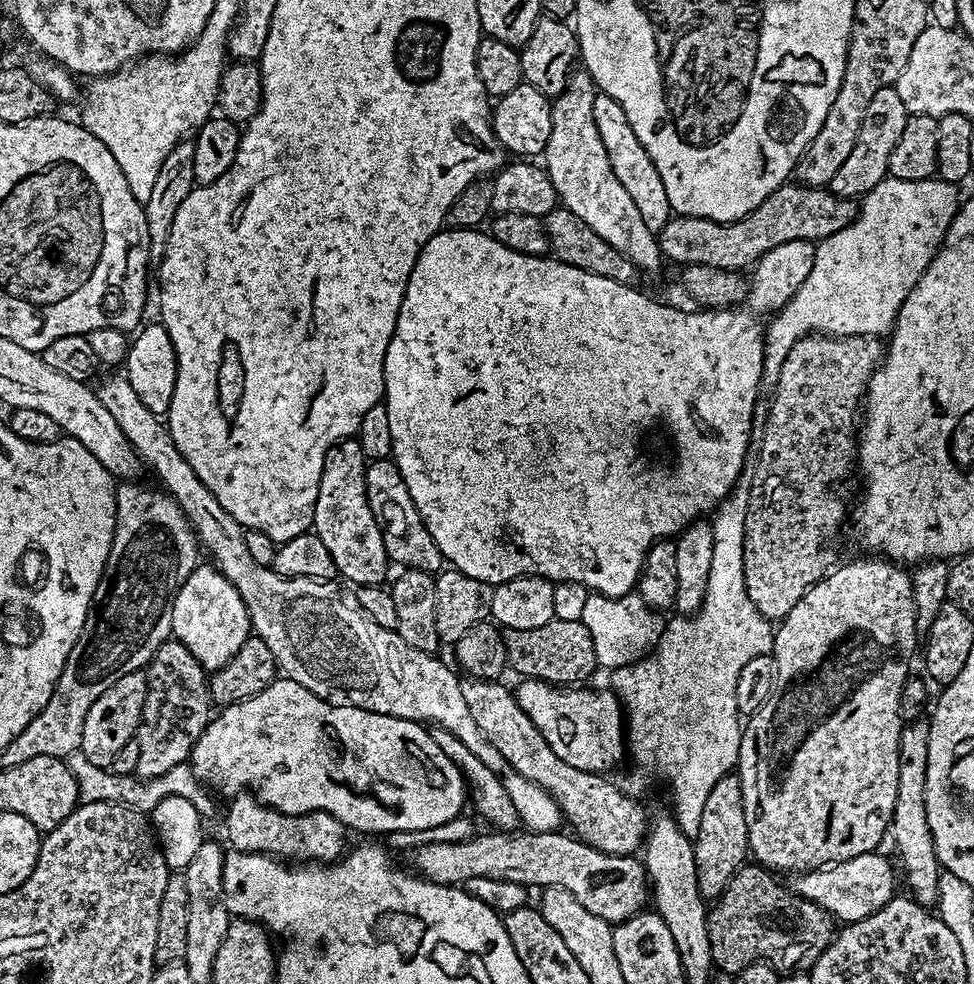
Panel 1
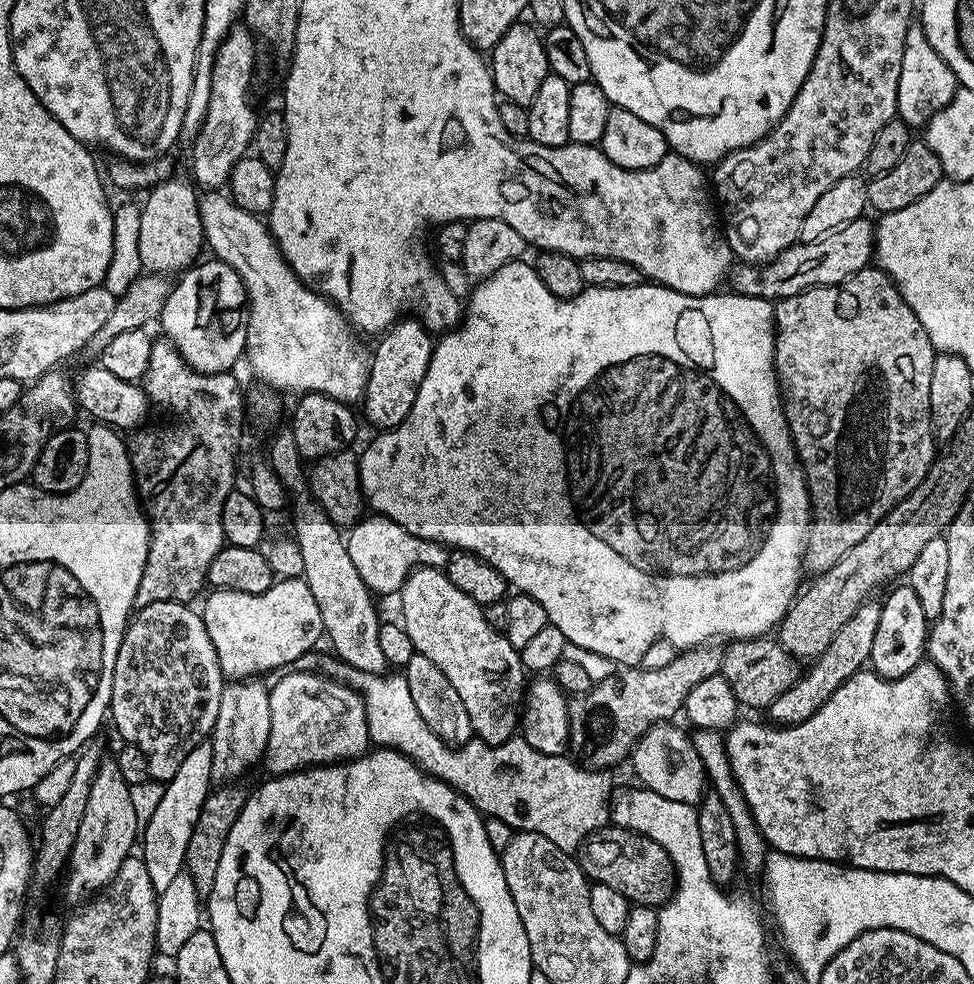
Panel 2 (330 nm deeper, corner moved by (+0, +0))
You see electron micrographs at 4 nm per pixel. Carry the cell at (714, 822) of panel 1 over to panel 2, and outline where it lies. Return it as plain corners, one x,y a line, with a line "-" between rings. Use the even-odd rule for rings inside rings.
879,599
864,600
858,606
858,610
854,610
854,614
846,622
846,626
842,626
842,630
838,630
838,634
834,634
830,646
826,646
826,650
816,657
814,663
809,667
813,668
809,672
807,669
801,675
799,682
790,686
790,690
786,690
786,694
778,694
778,698
774,698
774,702
766,709
767,719
773,725
787,726
806,722
806,718
813,716
827,702
830,694
834,694
834,690
838,690
838,686
842,686
871,661
874,650
874,634
878,631
878,618
882,615
880,606

